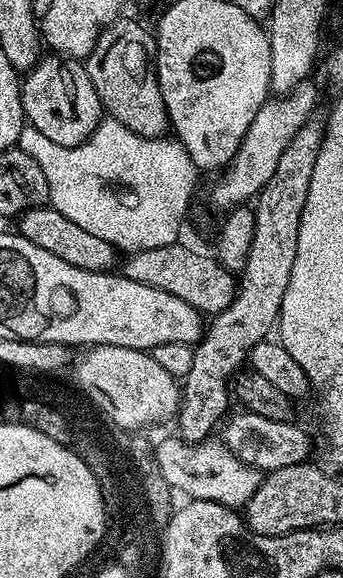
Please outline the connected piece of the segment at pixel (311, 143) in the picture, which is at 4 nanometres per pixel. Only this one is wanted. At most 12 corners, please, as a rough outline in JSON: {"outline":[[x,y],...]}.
{"outline":[[306,120],[255,196],[234,301],[182,376],[178,438],[203,443],[277,326],[322,149]]}

